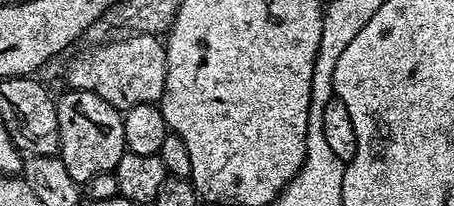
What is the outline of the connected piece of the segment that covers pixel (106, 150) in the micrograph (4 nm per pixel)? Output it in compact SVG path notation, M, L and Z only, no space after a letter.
M70 88L64 91L55 104L59 136L57 156L65 164L69 176L73 176L75 182L85 184L93 180L93 176L112 173L125 153L123 114L93 92Z

